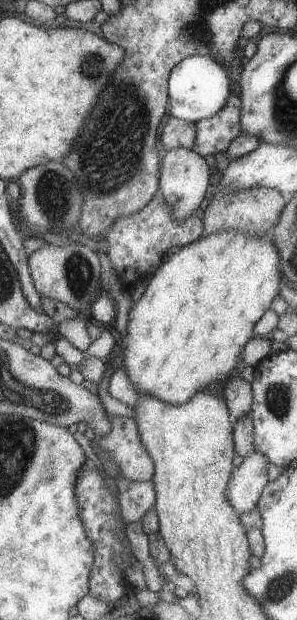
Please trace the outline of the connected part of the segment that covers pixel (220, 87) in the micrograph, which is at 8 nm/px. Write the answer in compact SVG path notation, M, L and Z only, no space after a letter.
M193 55L185 57L172 68L169 77L169 109L170 115L194 122L209 118L218 113L231 94L236 71L233 66L216 61L208 56Z

